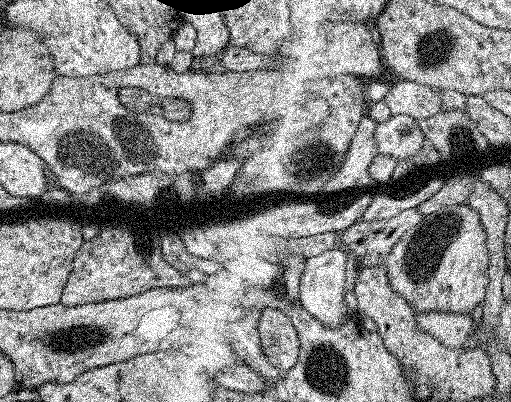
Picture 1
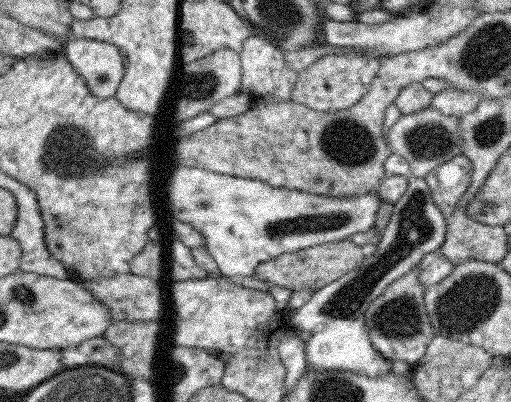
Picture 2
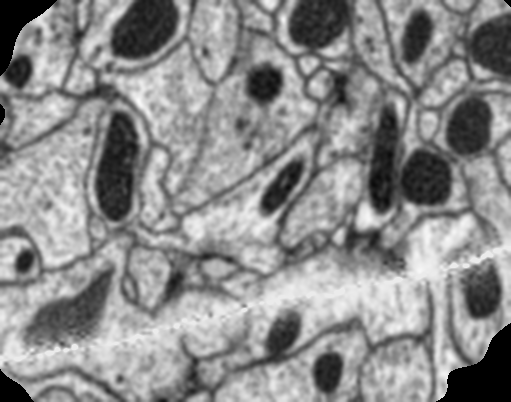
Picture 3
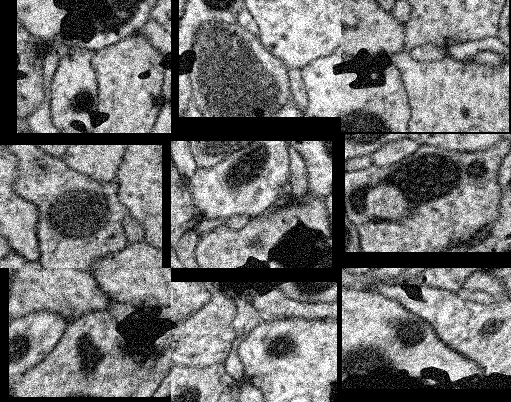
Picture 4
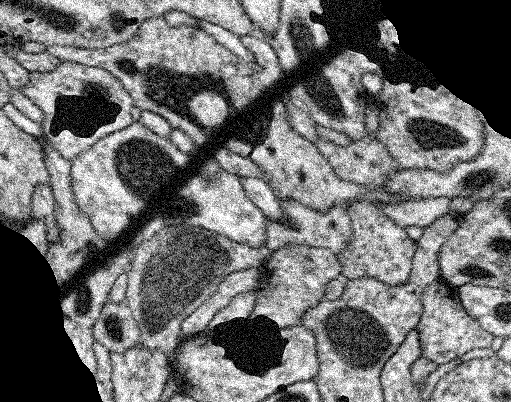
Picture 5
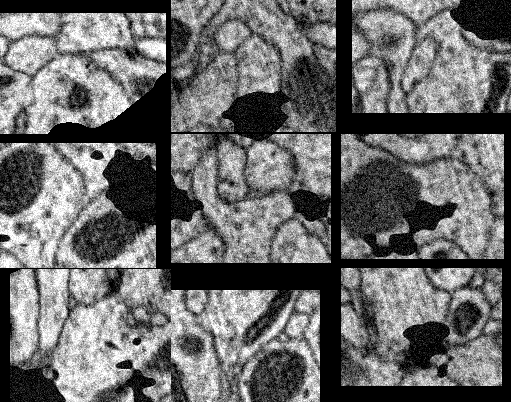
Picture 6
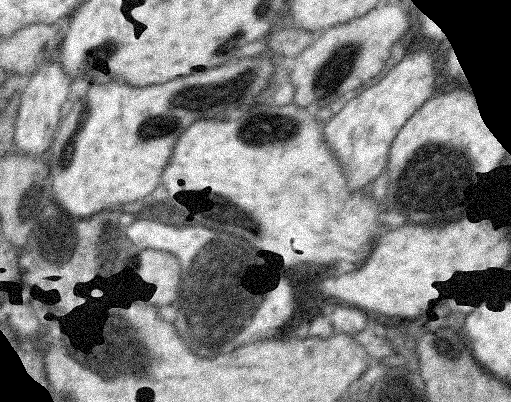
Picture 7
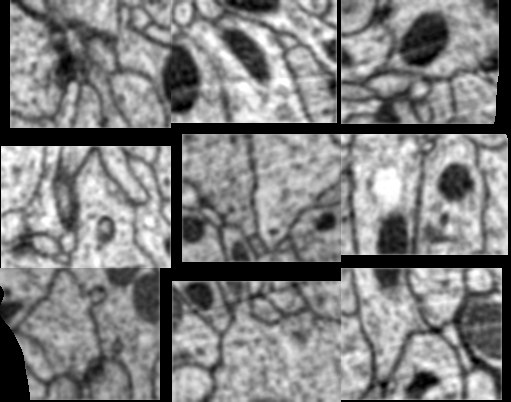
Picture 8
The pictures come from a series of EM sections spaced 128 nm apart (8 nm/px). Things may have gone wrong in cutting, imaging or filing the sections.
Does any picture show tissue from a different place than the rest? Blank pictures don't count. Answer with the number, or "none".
7

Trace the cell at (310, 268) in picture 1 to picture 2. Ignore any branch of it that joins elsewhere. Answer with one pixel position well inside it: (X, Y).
(415, 229)

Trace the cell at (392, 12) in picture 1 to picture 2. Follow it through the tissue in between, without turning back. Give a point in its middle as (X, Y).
(344, 154)

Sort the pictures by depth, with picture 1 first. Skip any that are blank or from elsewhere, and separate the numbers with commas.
1, 8, 2, 3, 6, 5, 4

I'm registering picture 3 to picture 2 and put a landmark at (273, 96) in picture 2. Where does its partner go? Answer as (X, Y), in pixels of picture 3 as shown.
(187, 107)

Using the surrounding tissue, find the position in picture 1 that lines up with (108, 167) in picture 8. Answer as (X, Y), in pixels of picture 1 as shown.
(257, 108)

